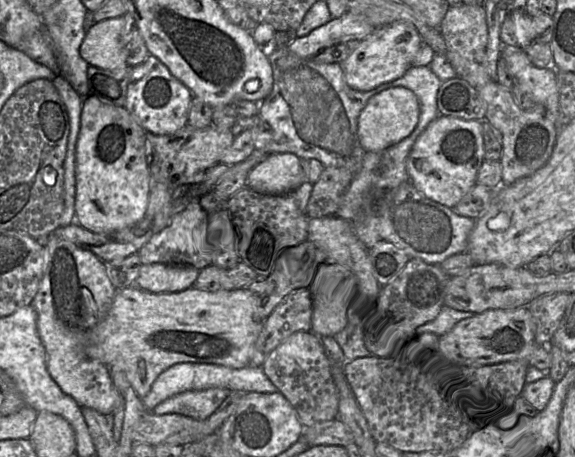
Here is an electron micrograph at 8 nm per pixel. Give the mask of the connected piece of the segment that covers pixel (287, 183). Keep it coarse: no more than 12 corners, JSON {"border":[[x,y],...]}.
{"border":[[271,154],[251,170],[247,187],[293,193],[306,181],[301,159]]}

